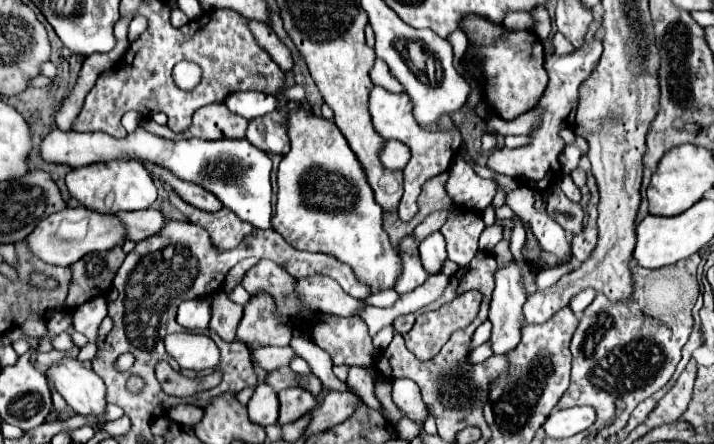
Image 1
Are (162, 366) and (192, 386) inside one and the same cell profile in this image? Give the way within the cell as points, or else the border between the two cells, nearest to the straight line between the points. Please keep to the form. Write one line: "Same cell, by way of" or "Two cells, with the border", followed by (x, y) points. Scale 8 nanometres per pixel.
Same cell, by way of (177, 379)

